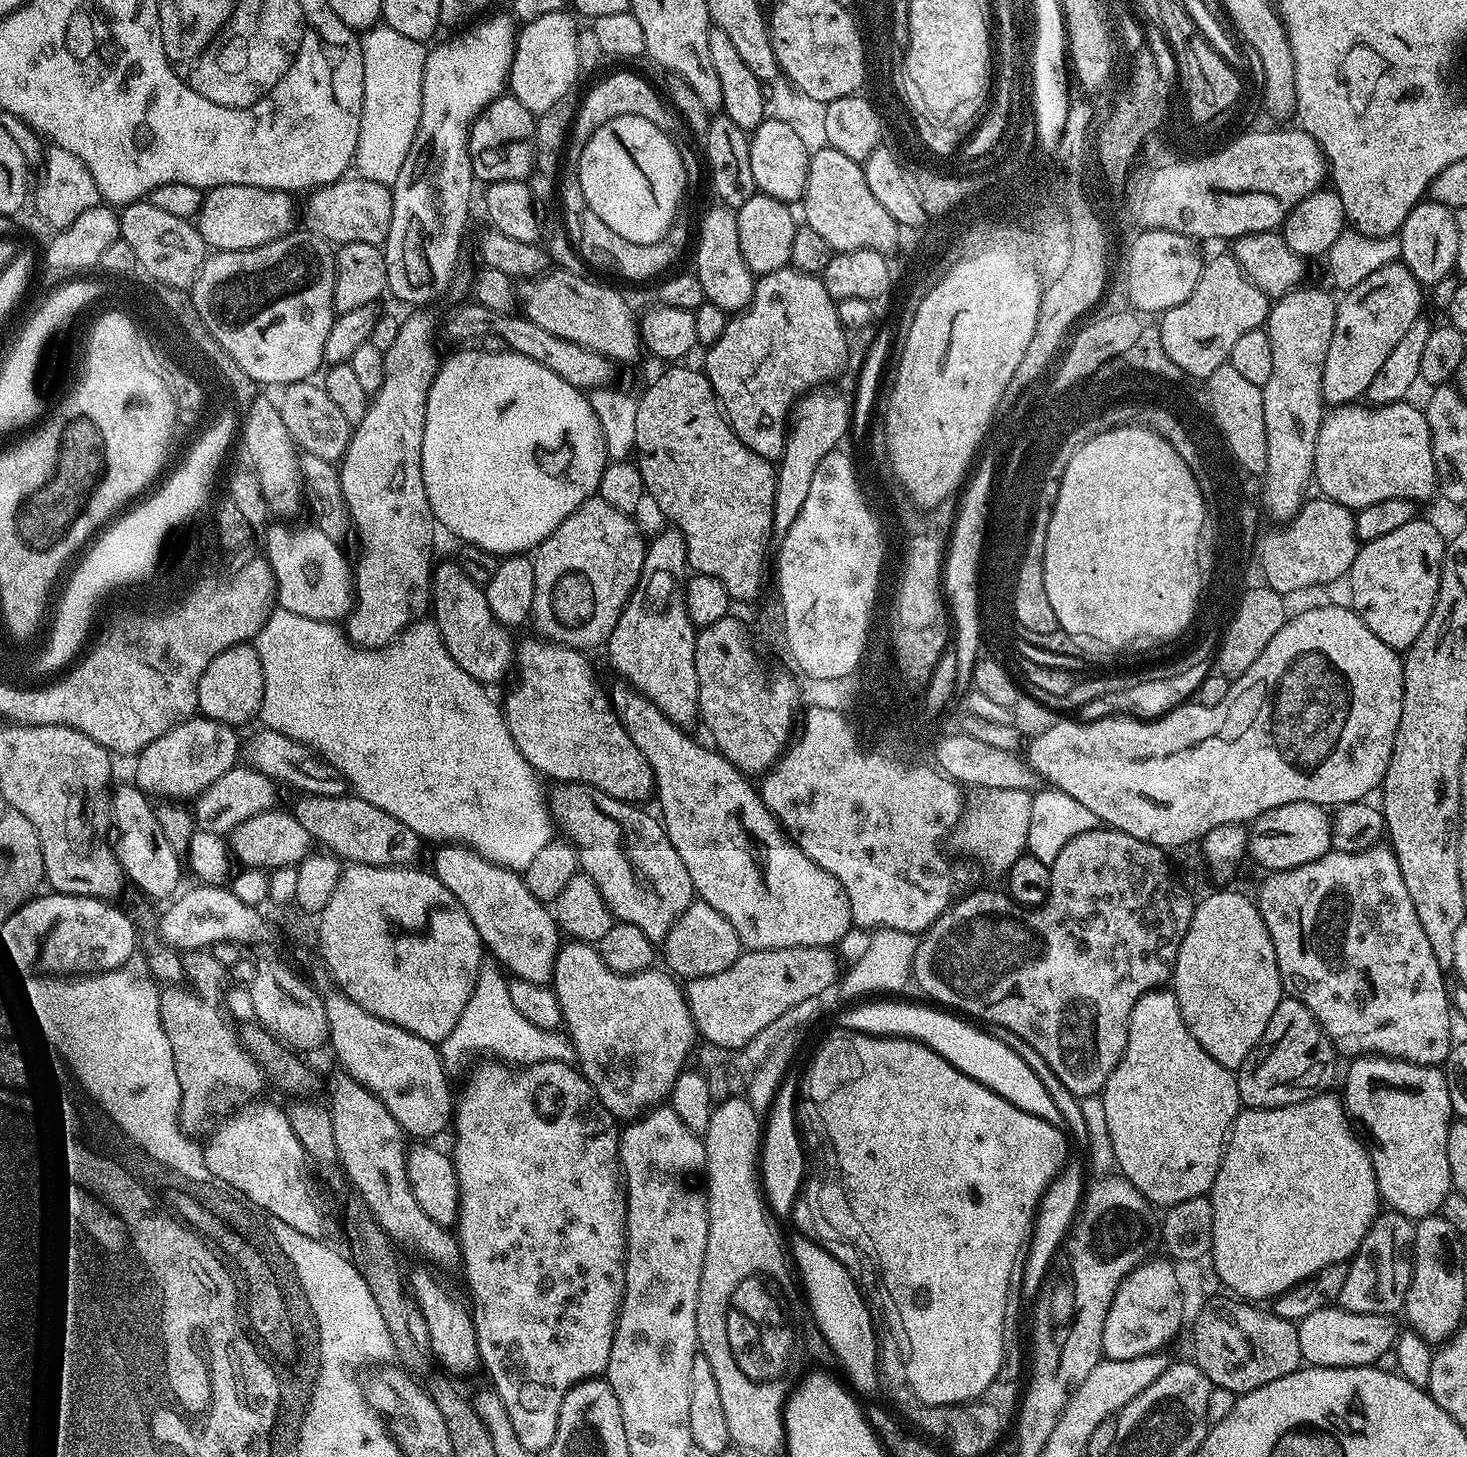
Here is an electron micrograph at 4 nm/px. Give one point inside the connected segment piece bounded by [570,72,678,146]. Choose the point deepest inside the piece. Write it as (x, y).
(621, 93)

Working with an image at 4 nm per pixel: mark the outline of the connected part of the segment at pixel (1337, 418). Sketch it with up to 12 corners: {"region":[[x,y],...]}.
{"region":[[1408,403],[1325,415],[1323,499],[1359,510],[1437,495],[1430,426]]}

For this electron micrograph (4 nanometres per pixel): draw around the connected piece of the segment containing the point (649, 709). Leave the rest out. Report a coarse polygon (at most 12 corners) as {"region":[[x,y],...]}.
{"region":[[610,688],[693,893],[745,949],[836,946],[842,882],[757,785]]}

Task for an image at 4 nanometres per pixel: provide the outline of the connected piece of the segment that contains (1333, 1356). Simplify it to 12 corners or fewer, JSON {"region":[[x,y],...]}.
{"region":[[1339,1306],[1297,1323],[1311,1367],[1375,1365],[1395,1345],[1392,1316]]}

